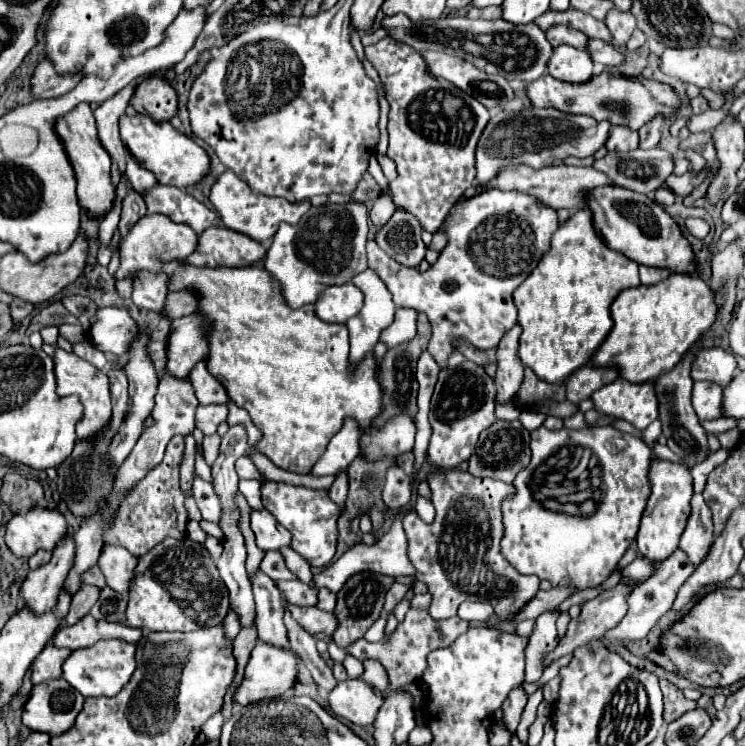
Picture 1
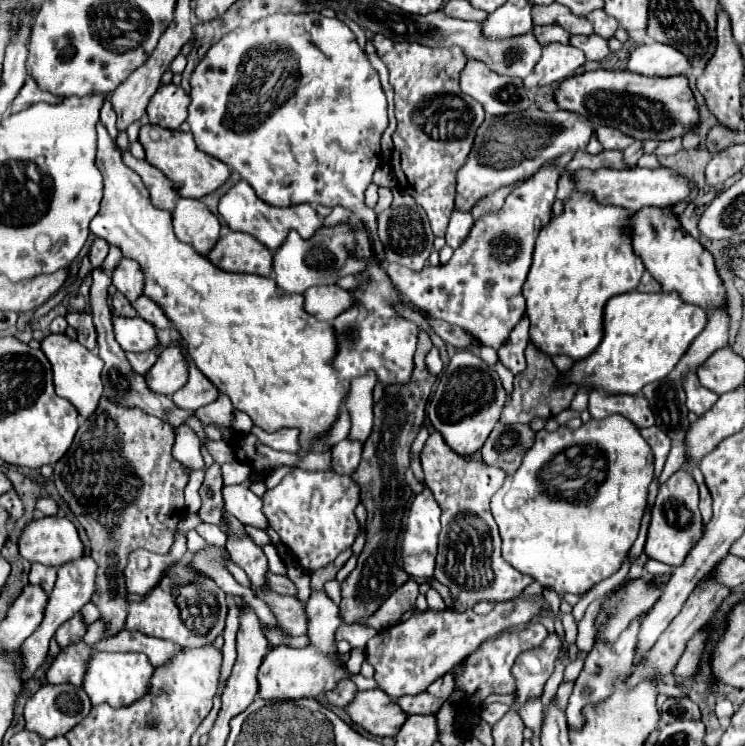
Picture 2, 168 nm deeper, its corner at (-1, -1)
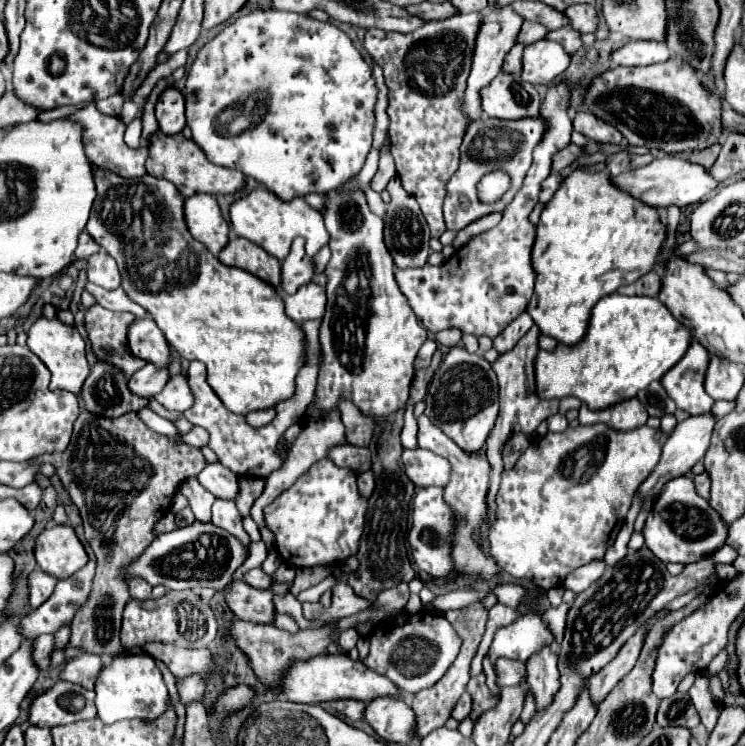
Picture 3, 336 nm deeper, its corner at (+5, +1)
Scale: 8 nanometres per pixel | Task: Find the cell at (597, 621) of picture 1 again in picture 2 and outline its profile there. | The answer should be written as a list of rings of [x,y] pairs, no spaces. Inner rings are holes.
[[[553,632],[543,640],[541,646],[517,656],[513,666],[513,676],[517,680],[517,704],[523,704],[527,698],[541,696],[543,684],[555,670],[561,646],[563,638]]]

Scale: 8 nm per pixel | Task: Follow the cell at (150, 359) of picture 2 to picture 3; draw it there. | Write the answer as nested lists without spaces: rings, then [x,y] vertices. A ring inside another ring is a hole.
[[[93,304],[85,312],[85,328],[89,334],[91,350],[97,360],[117,366],[129,378],[147,362],[131,354],[127,346],[127,330],[111,330],[111,316],[133,316],[133,314],[111,312],[99,304]]]

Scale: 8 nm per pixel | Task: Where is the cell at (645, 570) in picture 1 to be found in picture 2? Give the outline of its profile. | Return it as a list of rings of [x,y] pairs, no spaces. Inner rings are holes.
[[[647,560],[645,562],[645,572],[651,574],[651,576],[659,576],[659,574],[671,574],[673,568],[671,566],[665,566],[661,562],[655,562],[655,560]]]

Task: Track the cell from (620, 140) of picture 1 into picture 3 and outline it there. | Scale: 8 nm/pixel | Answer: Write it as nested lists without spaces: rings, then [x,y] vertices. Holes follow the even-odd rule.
[[[579,112],[573,120],[573,126],[577,132],[581,132],[583,136],[587,136],[595,142],[619,144],[623,140],[623,134],[615,126],[609,126],[605,120],[597,118],[595,114],[589,114],[589,112]]]

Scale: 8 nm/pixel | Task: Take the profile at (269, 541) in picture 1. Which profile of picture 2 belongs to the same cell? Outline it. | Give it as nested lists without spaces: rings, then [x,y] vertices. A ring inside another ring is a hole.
[[[223,486],[225,508],[243,524],[255,526],[259,530],[269,528],[269,520],[261,510],[261,498],[257,498],[247,486]]]

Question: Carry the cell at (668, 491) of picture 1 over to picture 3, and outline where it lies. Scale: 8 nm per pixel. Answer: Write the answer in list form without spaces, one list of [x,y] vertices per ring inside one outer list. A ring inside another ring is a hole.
[[[679,476],[663,486],[659,498],[653,504],[653,510],[645,520],[643,536],[649,550],[653,550],[659,560],[691,564],[711,556],[725,544],[727,526],[709,506],[709,502],[697,494],[693,480],[689,476]]]

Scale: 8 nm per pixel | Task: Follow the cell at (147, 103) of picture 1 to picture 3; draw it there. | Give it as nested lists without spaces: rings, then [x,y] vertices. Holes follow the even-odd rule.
[[[177,88],[165,90],[155,106],[155,116],[163,134],[179,134],[185,128],[185,98]]]

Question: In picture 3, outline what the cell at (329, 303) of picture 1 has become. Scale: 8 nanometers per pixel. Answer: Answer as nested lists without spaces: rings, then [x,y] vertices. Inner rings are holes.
[[[309,282],[301,286],[295,294],[285,294],[283,302],[285,314],[297,324],[311,318],[321,318],[325,312],[325,288],[317,286],[315,282]]]

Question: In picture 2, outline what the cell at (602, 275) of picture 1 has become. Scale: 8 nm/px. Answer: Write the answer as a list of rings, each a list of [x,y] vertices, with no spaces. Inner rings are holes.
[[[571,194],[565,200],[561,216],[553,216],[547,230],[539,234],[535,244],[535,256],[531,272],[523,284],[523,298],[527,302],[527,316],[531,320],[531,342],[533,346],[551,358],[563,354],[577,360],[587,358],[603,340],[603,310],[609,298],[635,290],[641,274],[645,272],[643,262],[633,254],[627,234],[629,212],[619,206],[601,206],[591,194]]]

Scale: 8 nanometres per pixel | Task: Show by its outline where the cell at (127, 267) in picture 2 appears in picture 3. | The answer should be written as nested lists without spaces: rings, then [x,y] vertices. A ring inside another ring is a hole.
[[[103,250],[93,254],[89,260],[89,268],[87,268],[87,278],[107,290],[113,290],[121,284],[121,276],[117,270],[117,264],[113,262],[113,258],[109,258],[109,254],[105,254]]]

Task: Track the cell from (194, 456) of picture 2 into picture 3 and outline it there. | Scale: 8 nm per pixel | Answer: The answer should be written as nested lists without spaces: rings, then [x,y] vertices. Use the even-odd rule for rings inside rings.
[[[143,408],[143,410],[139,410],[137,414],[139,414],[139,418],[141,418],[151,430],[155,430],[155,432],[159,432],[159,434],[165,434],[165,436],[169,436],[169,438],[181,438],[181,434],[179,434],[177,428],[173,426],[173,422],[157,416],[153,410]]]

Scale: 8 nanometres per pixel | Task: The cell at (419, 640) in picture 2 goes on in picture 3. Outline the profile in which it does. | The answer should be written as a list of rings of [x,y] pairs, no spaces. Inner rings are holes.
[[[417,612],[397,618],[387,618],[375,626],[371,632],[371,648],[367,658],[363,660],[365,666],[385,674],[391,682],[401,686],[403,692],[419,692],[423,688],[433,686],[441,674],[449,668],[449,662],[457,658],[457,650],[461,648],[461,640],[449,622],[443,616],[435,616],[429,612]]]

